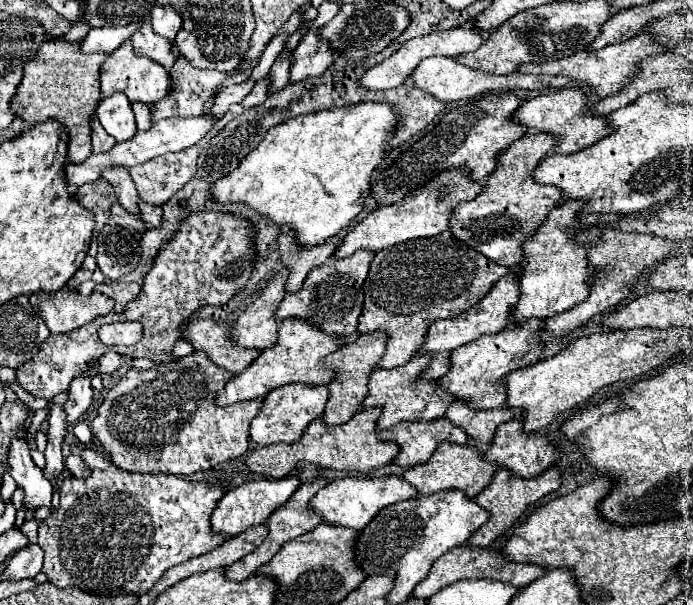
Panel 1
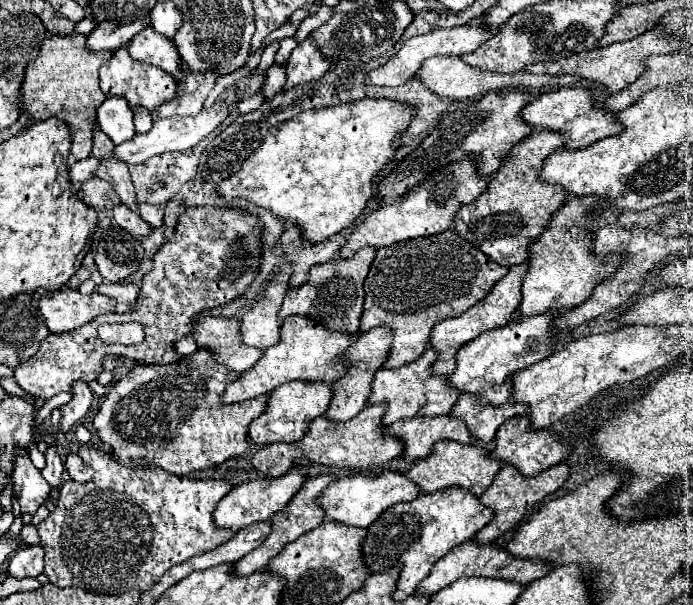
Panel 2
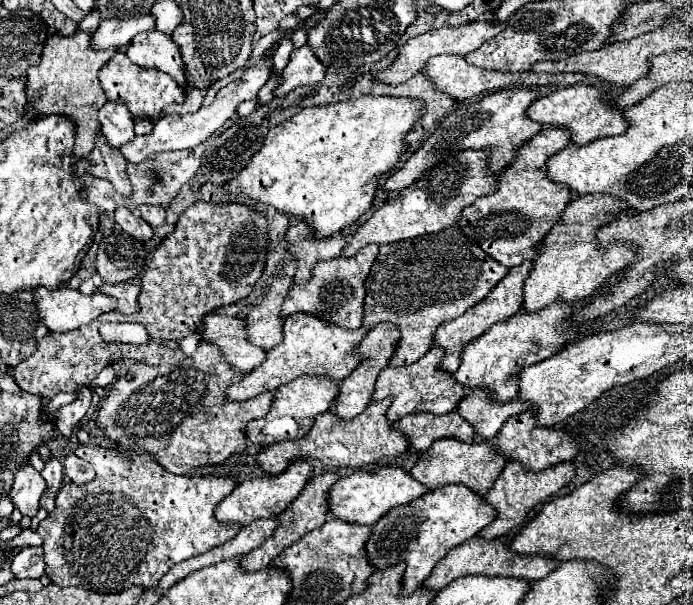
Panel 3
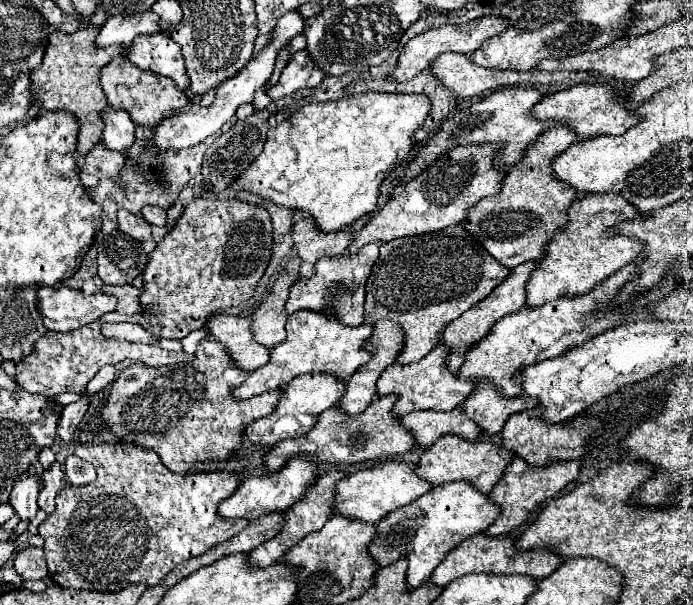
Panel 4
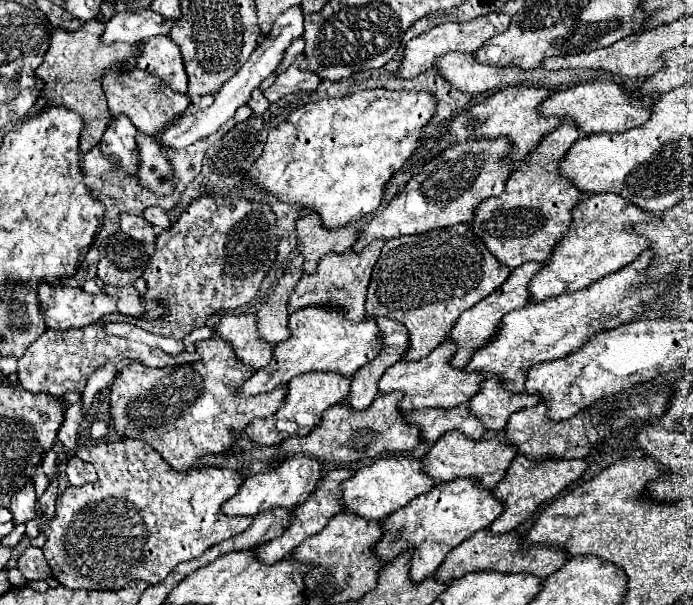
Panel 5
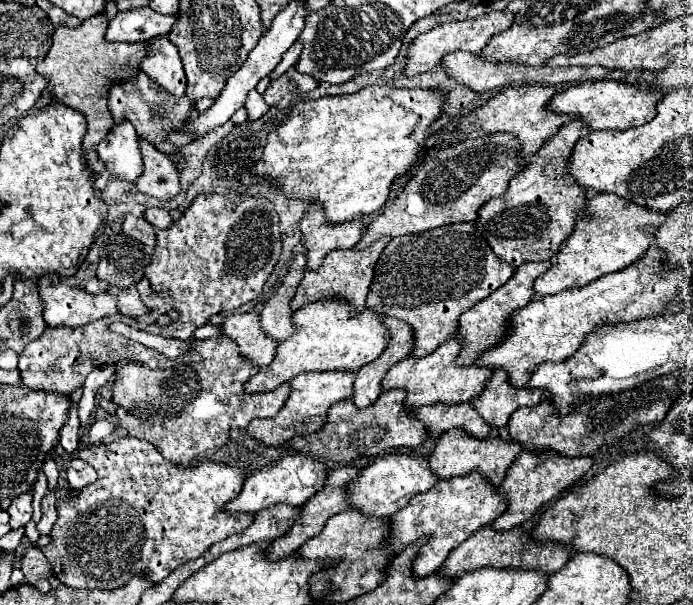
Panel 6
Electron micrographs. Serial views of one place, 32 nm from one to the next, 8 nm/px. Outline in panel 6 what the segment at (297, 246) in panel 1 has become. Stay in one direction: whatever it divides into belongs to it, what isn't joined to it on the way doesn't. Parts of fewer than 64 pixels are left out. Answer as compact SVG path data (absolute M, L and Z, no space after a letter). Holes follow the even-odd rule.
M312 206L300 222L304 232L304 246L308 252L308 270L314 270L322 264L324 256L334 248L354 248L366 224L360 220L344 222L344 224L330 224L324 216L320 206Z

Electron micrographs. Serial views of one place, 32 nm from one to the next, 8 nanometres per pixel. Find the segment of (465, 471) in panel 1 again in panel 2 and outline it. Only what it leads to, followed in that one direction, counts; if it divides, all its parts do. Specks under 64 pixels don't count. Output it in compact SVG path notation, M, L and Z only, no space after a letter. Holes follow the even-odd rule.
M440 440L436 442L436 448L432 448L432 456L428 460L418 460L406 476L416 482L426 494L436 492L446 486L462 486L470 490L474 496L482 496L486 488L492 484L494 476L504 466L502 460L496 460L492 452L478 444L456 444L454 440Z

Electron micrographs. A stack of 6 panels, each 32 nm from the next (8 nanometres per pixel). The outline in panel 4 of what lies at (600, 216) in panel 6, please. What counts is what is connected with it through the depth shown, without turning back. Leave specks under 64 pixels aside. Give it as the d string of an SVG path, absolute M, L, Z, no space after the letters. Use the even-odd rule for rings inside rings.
M586 194L582 200L574 200L574 204L568 210L568 224L562 232L558 232L552 242L548 244L546 256L538 262L538 268L534 270L534 274L530 276L528 284L526 284L526 294L528 306L542 306L550 300L556 300L560 296L576 296L576 294L586 294L590 292L596 284L600 284L604 278L612 276L616 270L620 270L622 266L630 264L636 260L636 256L644 250L644 242L636 240L636 238L628 238L624 234L618 234L616 228L626 222L626 220L640 220L644 214L632 206L630 202L626 202L624 198L616 196L616 194Z

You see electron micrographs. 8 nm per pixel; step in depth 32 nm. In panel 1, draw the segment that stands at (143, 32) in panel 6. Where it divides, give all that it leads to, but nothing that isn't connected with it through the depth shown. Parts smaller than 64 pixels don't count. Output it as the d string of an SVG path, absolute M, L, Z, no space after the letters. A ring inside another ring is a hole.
M132 22L126 26L104 26L104 28L92 28L88 36L82 40L82 52L114 52L118 46L122 46L126 40L132 38L132 34L140 28L140 22Z

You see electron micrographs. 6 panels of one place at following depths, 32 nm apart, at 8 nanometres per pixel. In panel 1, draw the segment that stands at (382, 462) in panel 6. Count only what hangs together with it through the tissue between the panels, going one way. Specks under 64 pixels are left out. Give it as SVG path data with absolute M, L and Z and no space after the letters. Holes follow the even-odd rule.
M382 476L382 478L338 478L332 480L328 486L324 486L310 502L310 506L322 516L322 522L328 524L340 524L346 528L366 528L368 520L376 516L382 508L402 502L402 500L412 500L416 496L416 488L408 484L402 476Z

